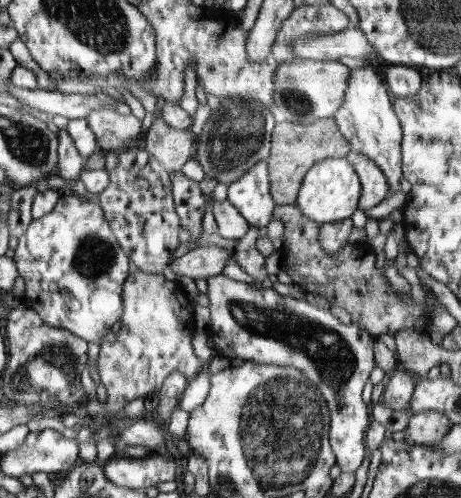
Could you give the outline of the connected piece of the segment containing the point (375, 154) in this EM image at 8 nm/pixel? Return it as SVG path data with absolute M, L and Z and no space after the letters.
M368 64L367 68L352 68L346 96L333 119L345 139L350 141L354 153L363 154L375 162L385 174L389 184L389 197L399 191L401 183L401 143L402 129L389 97L387 84L381 78L382 67Z

